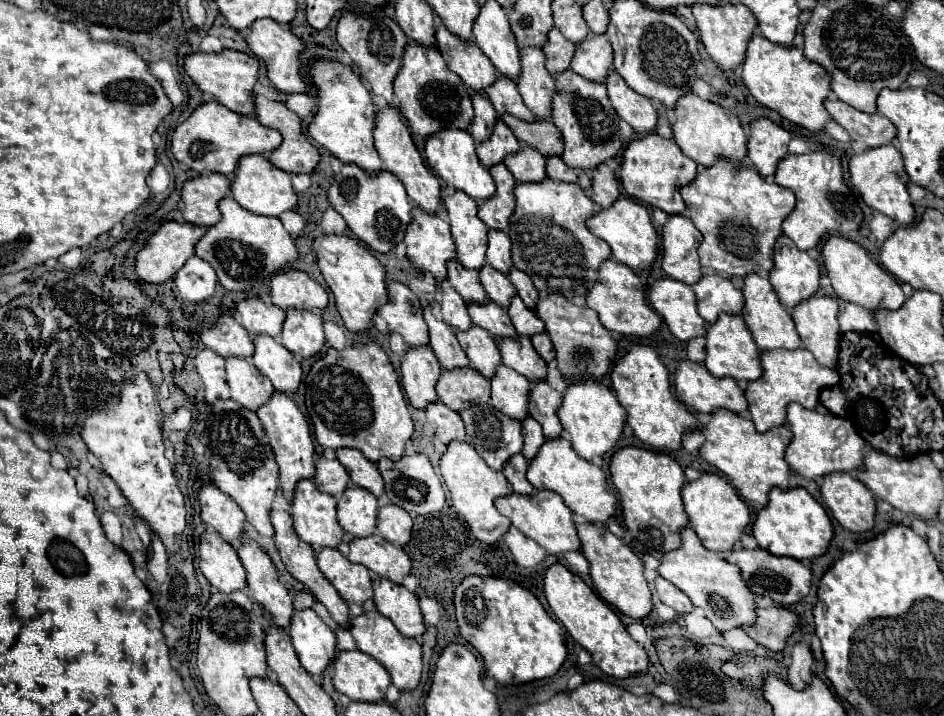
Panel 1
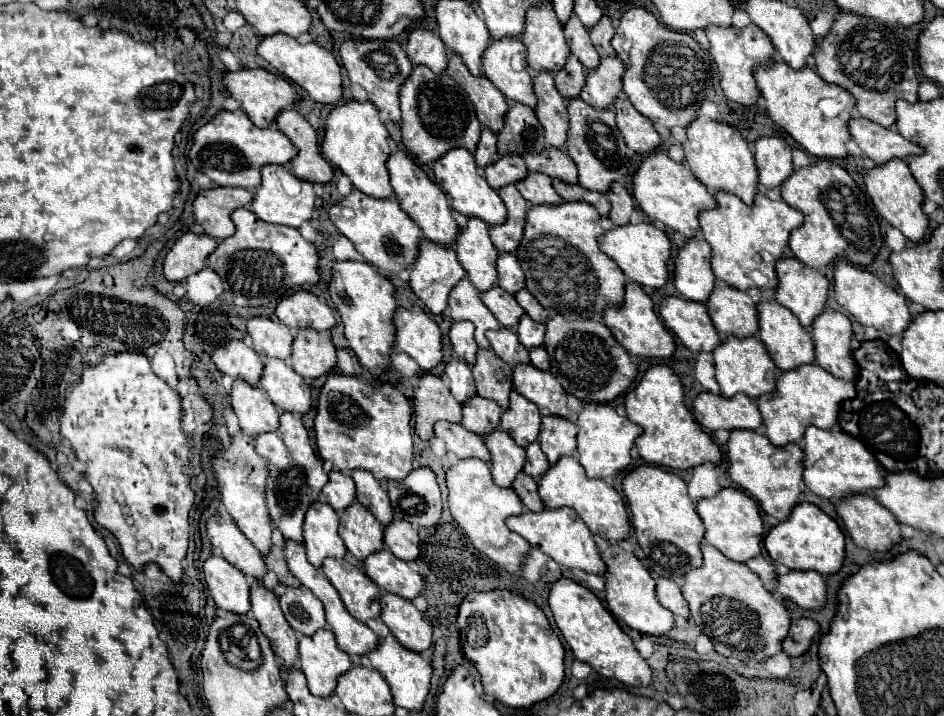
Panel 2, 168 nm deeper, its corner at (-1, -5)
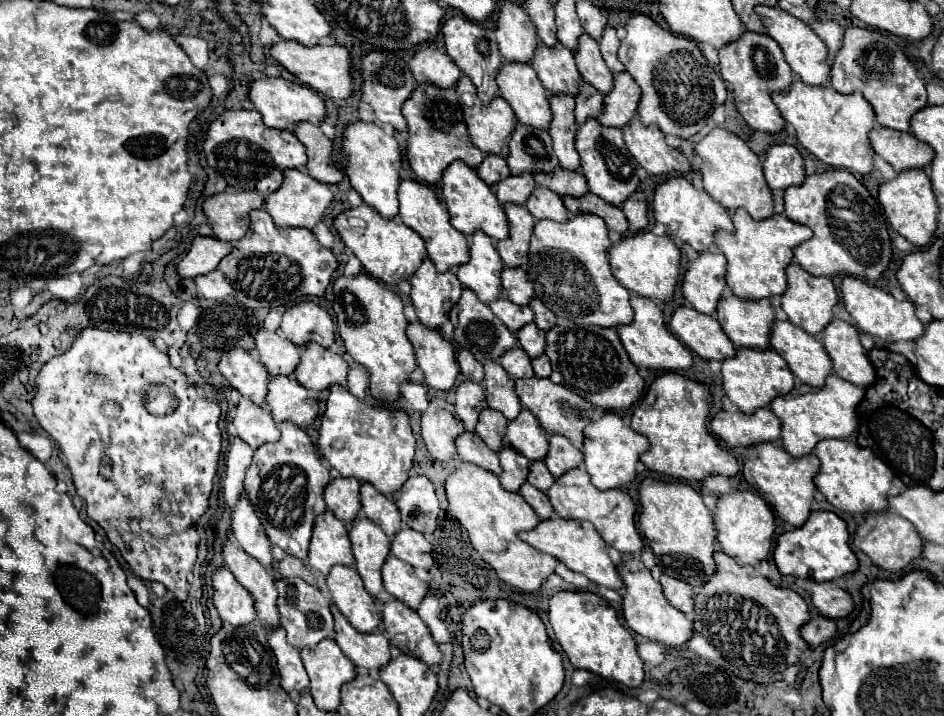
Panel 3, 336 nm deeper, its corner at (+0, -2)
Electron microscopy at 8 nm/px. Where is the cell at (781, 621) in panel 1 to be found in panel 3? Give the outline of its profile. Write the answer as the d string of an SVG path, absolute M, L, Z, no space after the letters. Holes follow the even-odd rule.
M822 615L810 619L808 623L804 623L804 625L800 627L800 637L804 637L804 641L806 641L812 649L818 647L820 643L832 639L834 633L836 633L836 623L834 623L832 619L828 619L828 617L822 617Z

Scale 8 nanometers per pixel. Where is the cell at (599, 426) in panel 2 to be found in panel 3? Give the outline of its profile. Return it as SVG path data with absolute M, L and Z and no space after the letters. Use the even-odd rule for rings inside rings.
M606 411L600 419L590 421L584 429L584 467L592 477L594 487L598 489L616 489L632 483L636 477L636 461L638 455L648 449L648 439L628 427L616 413Z

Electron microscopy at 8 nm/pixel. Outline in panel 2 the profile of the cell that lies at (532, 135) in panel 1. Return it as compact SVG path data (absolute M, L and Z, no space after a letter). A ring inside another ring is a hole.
M547 148L541 154L527 154L525 164L529 172L539 172L549 178L559 178L565 180L567 184L577 184L577 168L565 150Z

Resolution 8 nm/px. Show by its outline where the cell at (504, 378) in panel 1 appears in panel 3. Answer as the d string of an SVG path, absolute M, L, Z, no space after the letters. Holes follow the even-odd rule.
M522 409L520 415L508 423L504 443L512 445L530 461L544 459L544 453L548 453L548 435L528 409Z

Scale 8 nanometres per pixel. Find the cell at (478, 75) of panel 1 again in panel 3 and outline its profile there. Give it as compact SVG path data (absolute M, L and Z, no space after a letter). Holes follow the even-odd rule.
M466 75L458 79L456 93L458 95L468 93L474 99L472 107L464 107L464 119L468 123L468 135L472 137L472 143L482 153L496 153L500 157L506 157L508 135L516 125L512 107L498 95L490 103L482 103L476 95L476 87Z

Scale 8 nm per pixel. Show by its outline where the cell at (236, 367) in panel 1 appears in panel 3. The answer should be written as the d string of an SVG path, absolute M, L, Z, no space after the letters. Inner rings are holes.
M240 397L232 423L236 427L238 437L254 449L262 443L280 439L280 429L272 419L270 409L266 405L256 405L248 397Z

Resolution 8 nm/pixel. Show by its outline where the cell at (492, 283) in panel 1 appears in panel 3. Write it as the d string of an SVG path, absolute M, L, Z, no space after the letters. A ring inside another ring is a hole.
M506 297L492 301L490 309L510 331L518 331L522 325L534 321L534 313L528 305L516 305L516 303L508 301Z

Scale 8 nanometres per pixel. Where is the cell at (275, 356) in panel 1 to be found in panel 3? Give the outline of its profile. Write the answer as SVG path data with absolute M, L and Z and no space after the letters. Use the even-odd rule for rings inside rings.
M274 375L268 383L266 403L276 423L292 421L300 427L308 427L318 415L316 397L298 385L292 375Z

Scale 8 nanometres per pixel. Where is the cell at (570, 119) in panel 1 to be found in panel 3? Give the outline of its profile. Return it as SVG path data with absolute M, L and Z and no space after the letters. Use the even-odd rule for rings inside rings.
M588 117L586 123L580 125L576 131L576 151L580 155L580 171L588 181L590 193L596 193L598 197L612 205L622 205L622 201L636 191L638 169L636 161L632 159L624 145L622 129L600 125L596 119Z

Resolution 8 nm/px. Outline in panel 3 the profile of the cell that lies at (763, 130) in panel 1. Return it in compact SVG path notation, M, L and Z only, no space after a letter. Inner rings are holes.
M772 145L764 155L764 175L770 189L786 189L804 181L802 155L792 145Z

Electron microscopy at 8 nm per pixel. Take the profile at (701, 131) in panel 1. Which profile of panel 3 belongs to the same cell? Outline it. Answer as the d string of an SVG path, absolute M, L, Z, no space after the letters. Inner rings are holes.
M712 129L694 143L694 153L702 159L702 183L714 201L720 201L728 211L742 207L754 219L766 219L772 215L772 191L766 185L762 163L736 133L726 129Z

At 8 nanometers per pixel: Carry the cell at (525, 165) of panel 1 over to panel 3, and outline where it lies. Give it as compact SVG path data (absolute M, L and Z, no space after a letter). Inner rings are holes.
M538 185L532 195L526 201L528 211L536 217L536 219L552 219L552 221L566 221L570 217L570 213L566 211L562 197L554 191L550 191L548 187Z

